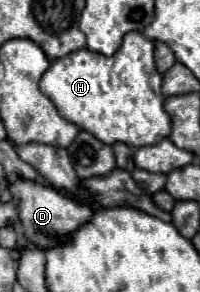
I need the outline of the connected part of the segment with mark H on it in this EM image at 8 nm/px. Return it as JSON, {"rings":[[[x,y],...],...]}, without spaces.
{"rings":[[[133,31],[123,37],[123,45],[111,57],[77,49],[55,59],[43,73],[39,89],[53,101],[61,117],[89,131],[99,141],[107,145],[121,141],[137,149],[155,145],[171,133],[171,117],[163,109],[161,79],[153,63],[153,41]]]}

